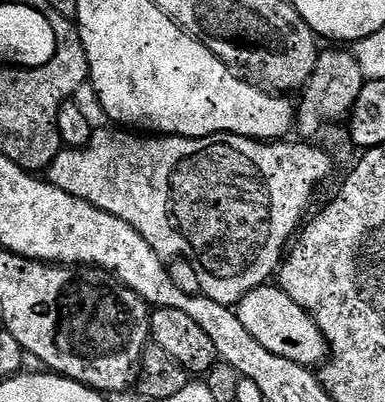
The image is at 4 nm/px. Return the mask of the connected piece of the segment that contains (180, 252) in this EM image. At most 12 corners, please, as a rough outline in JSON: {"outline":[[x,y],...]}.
{"outline":[[97,127],[59,191],[235,307],[333,169],[309,143]]}

